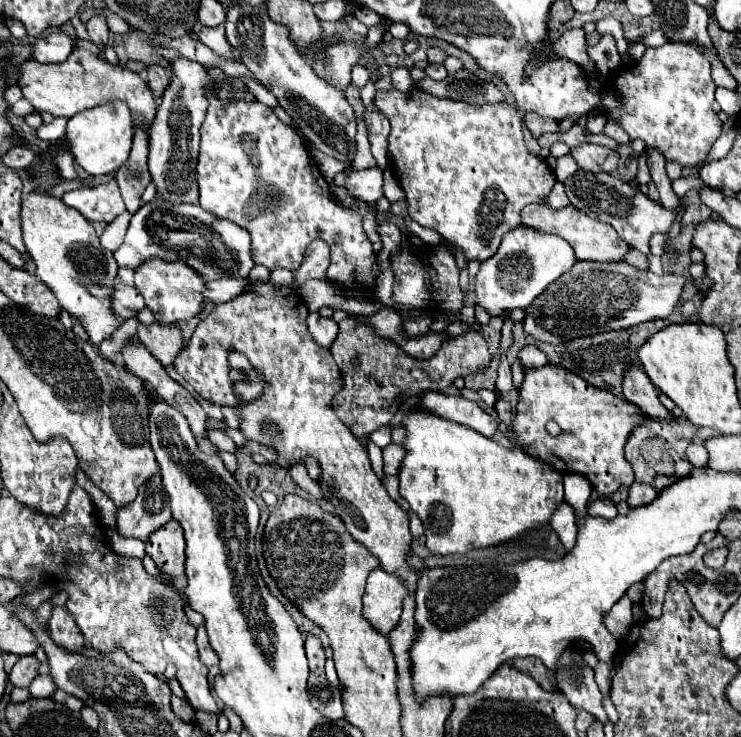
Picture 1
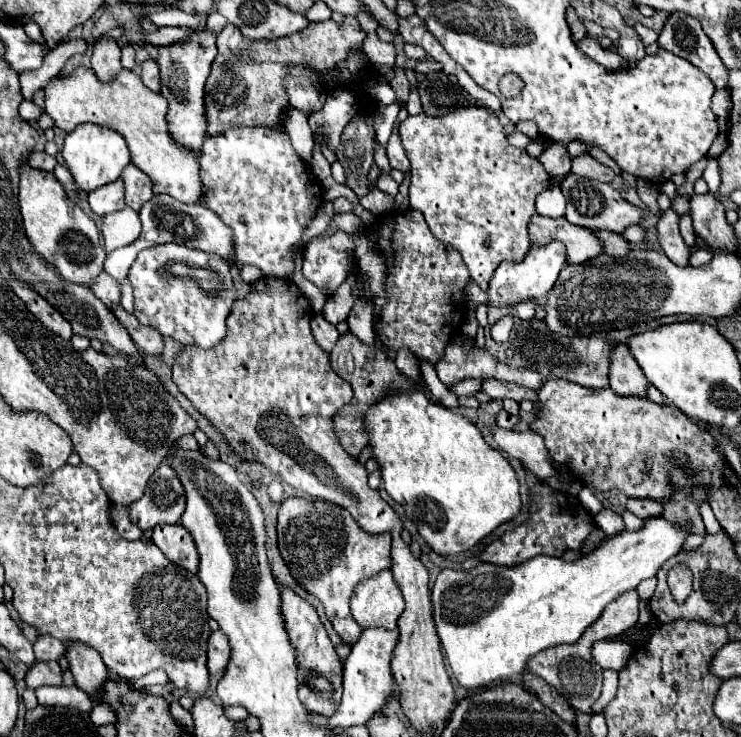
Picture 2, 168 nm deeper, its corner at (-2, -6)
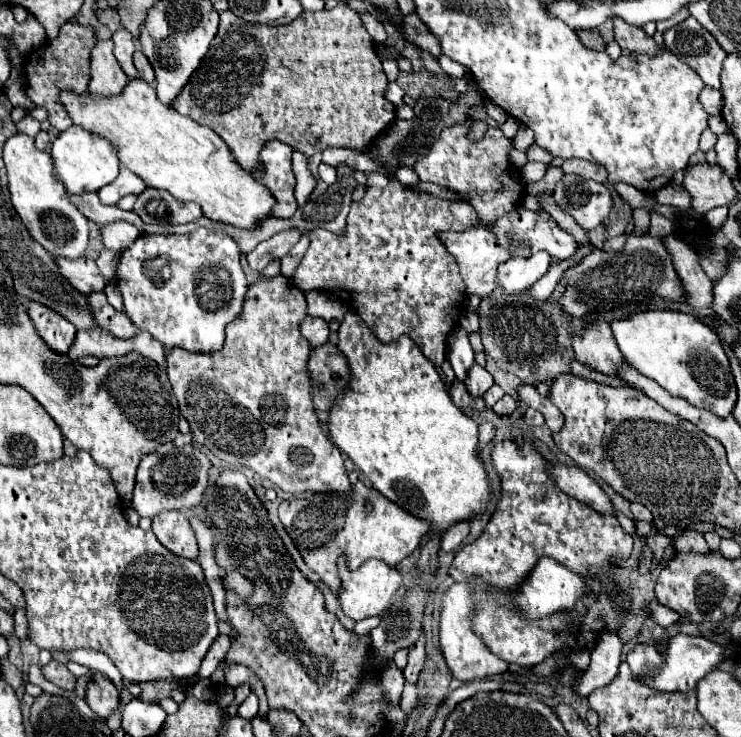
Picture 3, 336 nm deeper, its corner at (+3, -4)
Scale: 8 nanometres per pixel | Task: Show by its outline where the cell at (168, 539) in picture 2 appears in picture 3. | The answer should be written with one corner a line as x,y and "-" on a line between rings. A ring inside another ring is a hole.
163,511
153,517
153,533
175,555
197,559
197,539
189,519
181,511

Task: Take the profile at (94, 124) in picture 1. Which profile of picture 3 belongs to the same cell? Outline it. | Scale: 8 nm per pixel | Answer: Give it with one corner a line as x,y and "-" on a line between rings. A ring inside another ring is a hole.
71,125
65,129
51,145
51,159
55,167
57,181
63,183
69,195
73,193
89,193
99,191
107,183
111,183
119,175
119,159
109,141
101,139
99,135
89,133
79,125

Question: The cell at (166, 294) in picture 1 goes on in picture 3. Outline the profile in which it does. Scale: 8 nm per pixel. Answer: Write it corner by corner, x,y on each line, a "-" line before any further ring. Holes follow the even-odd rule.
197,227
185,235
139,235
119,257
117,287
123,295
125,313
137,329
145,329
165,345
165,349
181,347
191,353
219,351
225,341
225,327
243,309
249,283
241,269
241,249
225,233
217,229

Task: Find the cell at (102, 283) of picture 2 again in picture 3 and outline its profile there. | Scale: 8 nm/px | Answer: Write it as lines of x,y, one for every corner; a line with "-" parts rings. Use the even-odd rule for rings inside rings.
55,257
55,263
59,267
59,273
77,291
87,295
89,291
103,291
105,289
105,279
97,271
97,265
93,259
87,259
87,257
79,257
79,259

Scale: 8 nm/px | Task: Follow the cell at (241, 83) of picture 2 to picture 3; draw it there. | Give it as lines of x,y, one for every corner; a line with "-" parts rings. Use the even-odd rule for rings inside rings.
339,3
331,11
303,11
297,19
279,27
245,23
231,11
223,11
219,31
205,59
179,91
173,107
193,121
213,127
213,131
229,141
241,167
259,171
263,169
259,153
265,143
273,139
287,143
305,157
313,157
327,147
365,151
367,145
371,145
371,141
395,119
395,105
385,99
387,85
389,81
383,73
381,59
377,57
375,41
365,31
359,15
345,3

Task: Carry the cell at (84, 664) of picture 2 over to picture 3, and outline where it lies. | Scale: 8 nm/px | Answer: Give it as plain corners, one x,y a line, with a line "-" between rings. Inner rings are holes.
91,671
91,677
93,677
93,681
89,681
89,685
87,685
85,701
101,719
107,719
121,703
119,689
99,671

